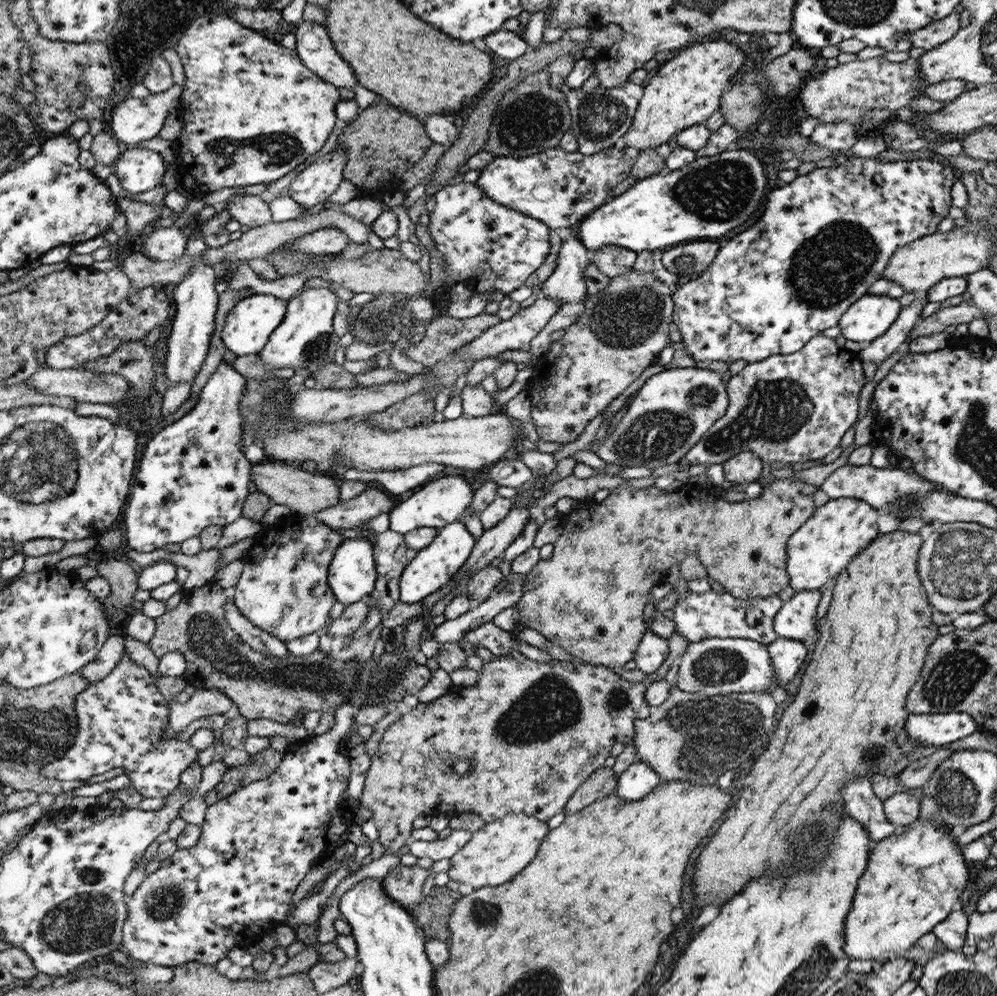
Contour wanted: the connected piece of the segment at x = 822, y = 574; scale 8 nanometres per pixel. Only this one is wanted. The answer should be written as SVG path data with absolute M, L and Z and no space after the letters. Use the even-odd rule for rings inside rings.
M859 498L830 499L816 507L812 516L788 539L786 571L789 585L796 591L822 588L879 534L878 511Z

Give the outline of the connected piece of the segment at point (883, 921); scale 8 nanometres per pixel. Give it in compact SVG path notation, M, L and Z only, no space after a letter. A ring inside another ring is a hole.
M920 818L905 828L903 833L873 843L866 870L858 881L852 908L844 923L844 952L850 959L886 962L918 946L916 942L948 918L960 902L970 881L970 873L963 854L964 851L958 848L958 842L949 830L936 827L935 823L931 824Z

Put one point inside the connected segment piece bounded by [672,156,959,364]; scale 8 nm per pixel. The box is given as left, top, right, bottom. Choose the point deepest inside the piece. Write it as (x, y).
(824, 238)

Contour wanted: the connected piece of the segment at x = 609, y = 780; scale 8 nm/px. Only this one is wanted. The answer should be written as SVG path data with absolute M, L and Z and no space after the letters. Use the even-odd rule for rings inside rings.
M604 766L599 768L572 794L564 808L564 813L566 816L577 813L590 803L596 802L599 798L614 792L616 782L618 782L618 776L614 775L612 768Z

